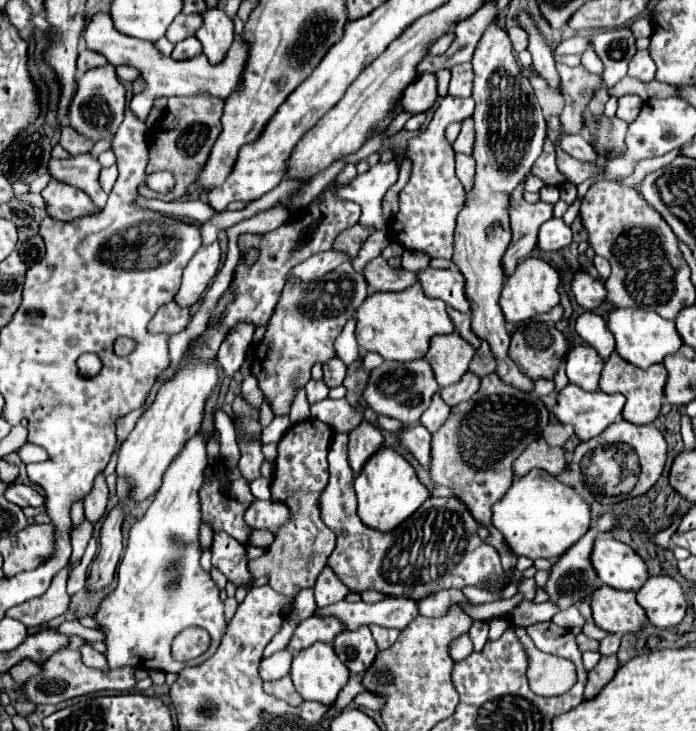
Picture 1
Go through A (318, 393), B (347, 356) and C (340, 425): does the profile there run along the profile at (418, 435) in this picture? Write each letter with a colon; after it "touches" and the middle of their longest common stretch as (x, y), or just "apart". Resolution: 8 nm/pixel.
A: apart
B: apart
C: apart

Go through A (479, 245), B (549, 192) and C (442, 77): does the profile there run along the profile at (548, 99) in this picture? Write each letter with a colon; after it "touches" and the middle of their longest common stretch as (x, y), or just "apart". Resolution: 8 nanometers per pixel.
A: touches (536, 99)
B: apart
C: apart

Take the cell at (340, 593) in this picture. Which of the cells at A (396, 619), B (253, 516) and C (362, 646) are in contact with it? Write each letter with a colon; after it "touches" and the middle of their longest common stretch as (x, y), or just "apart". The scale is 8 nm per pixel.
A: touches (331, 604)
B: apart
C: apart

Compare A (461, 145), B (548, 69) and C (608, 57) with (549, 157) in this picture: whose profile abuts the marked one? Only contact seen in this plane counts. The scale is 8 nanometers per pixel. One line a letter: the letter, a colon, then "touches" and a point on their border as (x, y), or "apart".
A: apart
B: apart
C: apart

